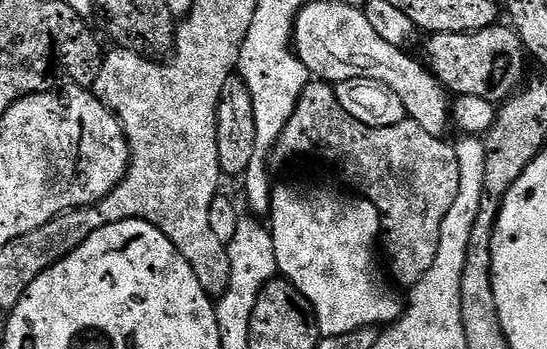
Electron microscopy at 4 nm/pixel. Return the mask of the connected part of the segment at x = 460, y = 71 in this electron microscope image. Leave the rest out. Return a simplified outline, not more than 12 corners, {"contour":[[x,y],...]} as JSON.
{"contour":[[514,27],[432,32],[425,63],[448,93],[498,105],[529,56]]}

